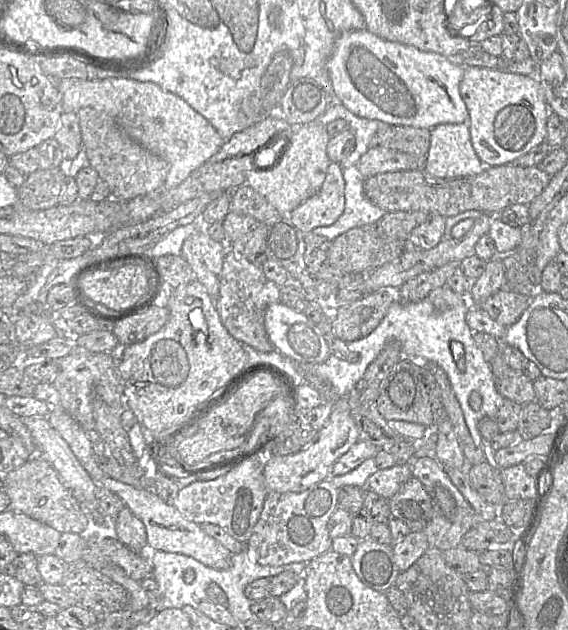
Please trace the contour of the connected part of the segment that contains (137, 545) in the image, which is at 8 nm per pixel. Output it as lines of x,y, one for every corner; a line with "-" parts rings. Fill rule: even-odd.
124,507
115,519
116,538
136,552
148,551
145,525
128,507

